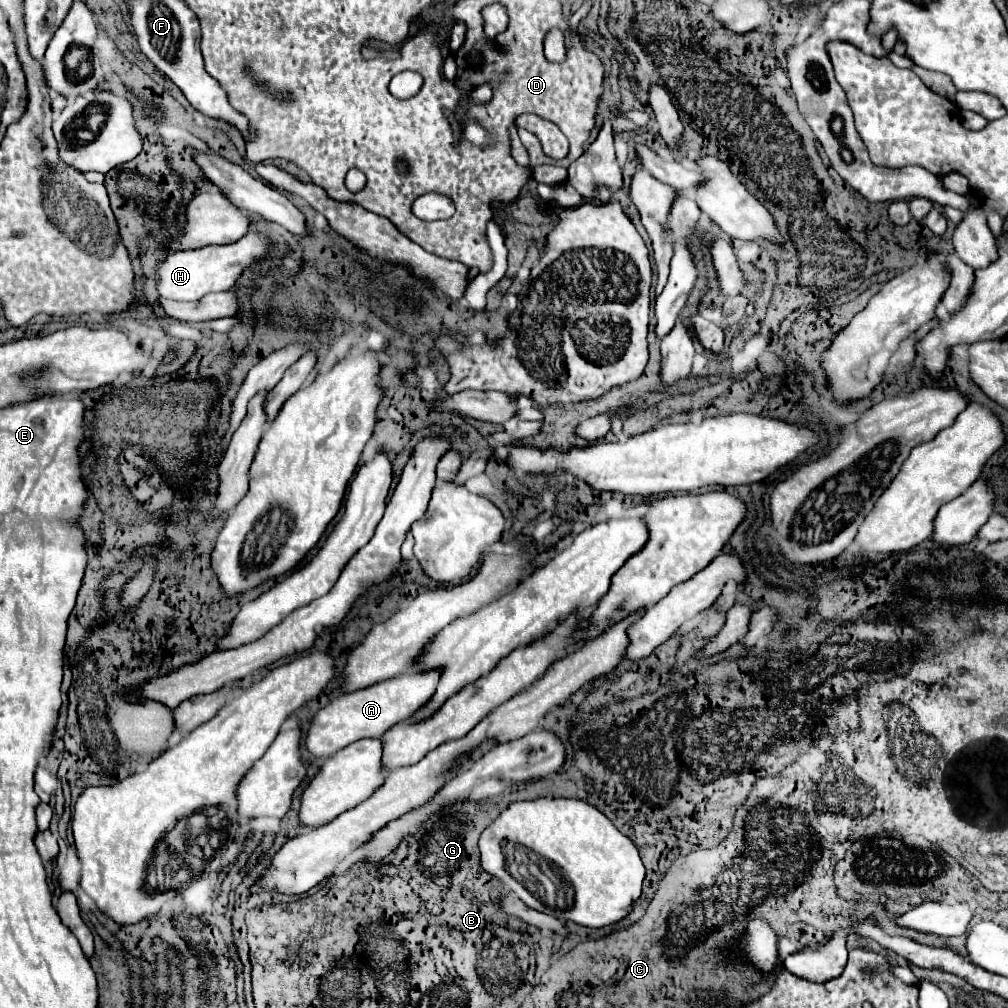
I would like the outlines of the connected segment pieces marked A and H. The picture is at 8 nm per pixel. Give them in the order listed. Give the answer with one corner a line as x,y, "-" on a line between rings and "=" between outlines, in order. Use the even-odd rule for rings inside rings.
437,671
403,673
395,679
387,679
367,689
359,689
355,693
347,693
347,695
339,695
331,699
325,707
321,707
313,715
311,725
305,733
305,749
313,757
321,759
321,757
331,757
345,745
355,743
359,739
365,739
365,737
379,739
389,727
409,719
411,715
415,715
415,711
421,709
421,705
429,701
431,693
435,691
437,679
439,679
=
247,233
235,243
229,245
207,245
193,251
179,251
171,253
169,257
159,261
157,267
157,291
165,299
175,301
199,301
207,293
227,291
235,285
237,277
247,269
251,263
259,261
269,247
269,239
257,233

